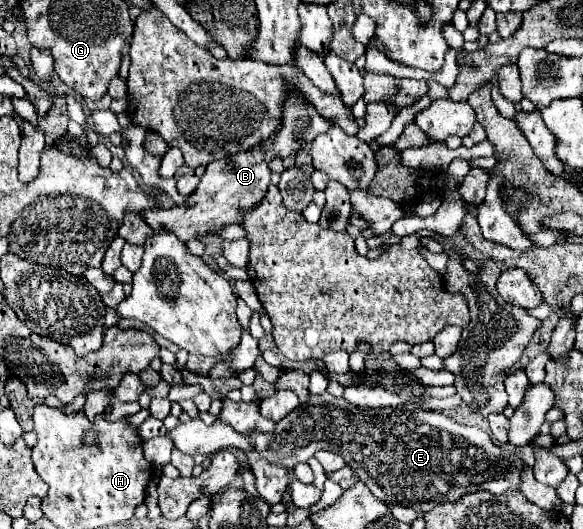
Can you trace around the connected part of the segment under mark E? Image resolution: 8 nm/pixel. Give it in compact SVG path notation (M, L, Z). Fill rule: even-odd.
M331 394L323 396L309 396L305 404L299 404L293 412L289 412L271 434L251 432L251 436L239 436L229 424L223 420L215 420L213 426L205 426L203 420L189 420L187 424L179 424L177 428L169 430L167 436L173 440L173 446L183 454L213 454L227 448L237 450L257 450L261 456L271 460L273 464L283 464L285 468L293 468L299 462L307 462L309 456L317 454L319 450L341 452L347 466L357 474L357 478L385 504L401 504L413 506L417 512L427 512L437 504L455 502L467 492L475 490L489 490L493 494L505 492L507 488L519 488L519 472L523 462L515 458L511 452L501 450L497 444L491 442L485 430L475 426L463 426L455 420L443 416L441 412L419 410L419 408L359 408L349 404L345 398L335 398ZM451 442L457 442L457 448L451 448Z

